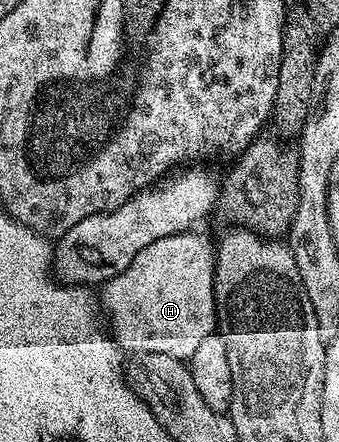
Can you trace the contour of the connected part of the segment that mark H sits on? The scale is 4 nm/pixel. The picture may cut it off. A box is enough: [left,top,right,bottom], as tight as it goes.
[100,232,216,360]

